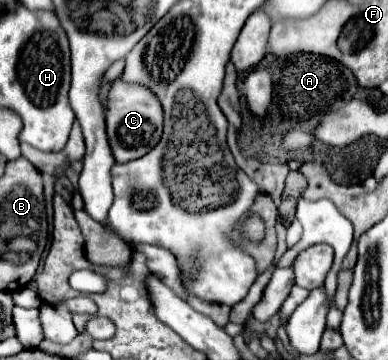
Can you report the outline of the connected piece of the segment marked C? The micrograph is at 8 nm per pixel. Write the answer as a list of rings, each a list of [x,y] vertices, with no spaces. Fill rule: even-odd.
[[[116,79],[108,95],[106,129],[108,129],[108,141],[112,147],[114,159],[118,163],[128,163],[138,157],[144,157],[150,149],[156,147],[156,143],[162,137],[162,129],[164,129],[162,103],[148,87]]]

